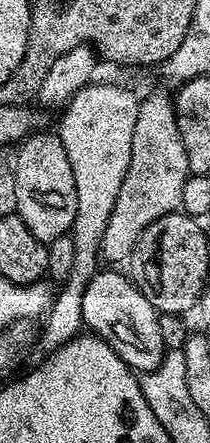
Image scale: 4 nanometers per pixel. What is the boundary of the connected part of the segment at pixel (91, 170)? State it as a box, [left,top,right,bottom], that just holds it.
[40,81,141,352]

